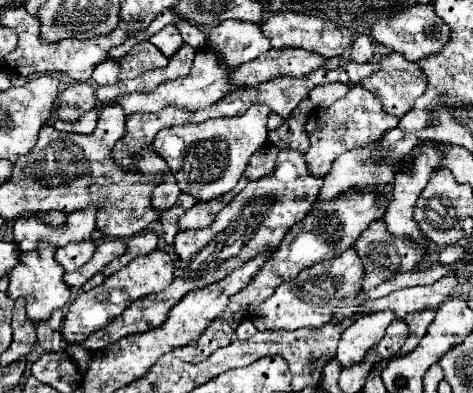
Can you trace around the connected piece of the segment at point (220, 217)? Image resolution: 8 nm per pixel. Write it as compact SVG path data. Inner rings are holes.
M280 151L276 169L276 181L250 181L214 219L208 229L178 233L174 239L174 279L162 293L150 293L132 301L128 309L116 319L112 319L104 329L92 333L88 341L82 341L80 347L88 351L98 351L108 347L110 343L134 335L156 329L164 323L168 311L190 291L212 285L242 267L246 261L254 259L258 253L266 249L276 249L288 229L306 217L312 209L318 191L322 187L322 179L312 177L308 171L304 153L300 151Z

